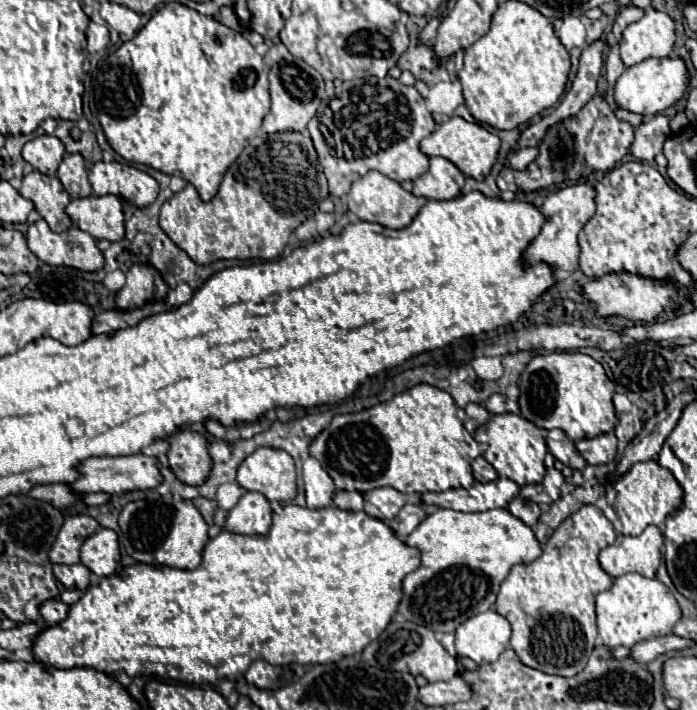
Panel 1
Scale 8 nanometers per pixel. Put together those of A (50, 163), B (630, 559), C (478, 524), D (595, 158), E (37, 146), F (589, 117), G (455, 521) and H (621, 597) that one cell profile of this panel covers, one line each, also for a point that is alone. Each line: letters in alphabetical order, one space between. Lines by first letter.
A E
B
C G
D F
H

